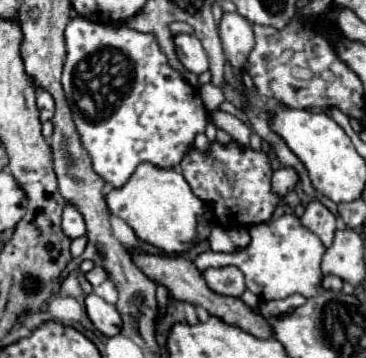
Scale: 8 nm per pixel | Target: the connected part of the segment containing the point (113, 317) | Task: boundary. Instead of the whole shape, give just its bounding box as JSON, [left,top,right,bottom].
[86,293,122,337]

